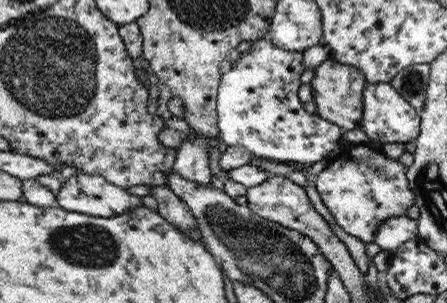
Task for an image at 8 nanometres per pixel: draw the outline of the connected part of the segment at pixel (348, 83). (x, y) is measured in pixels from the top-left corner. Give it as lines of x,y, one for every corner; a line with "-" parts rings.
327,59
314,68
315,74
311,79
313,99
317,105
317,115
322,119
338,125
343,131
359,128
363,117
363,90
367,85
365,75
357,69
337,60

